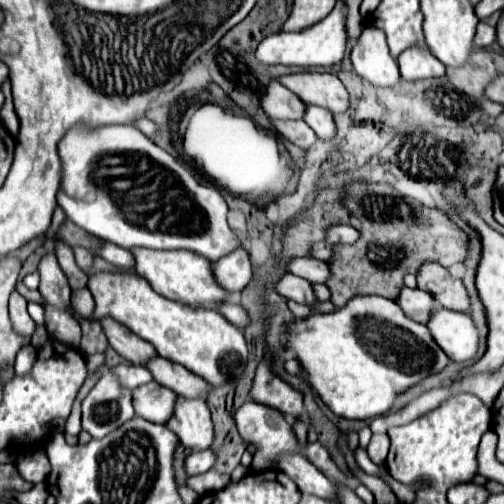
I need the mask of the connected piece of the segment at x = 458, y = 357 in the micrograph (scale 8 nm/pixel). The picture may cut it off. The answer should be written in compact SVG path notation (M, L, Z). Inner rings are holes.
M439 308L429 316L427 328L451 360L465 362L475 356L479 336L469 314Z

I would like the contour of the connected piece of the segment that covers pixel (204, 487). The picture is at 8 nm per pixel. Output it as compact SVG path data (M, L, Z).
M209 470L209 472L205 472L205 474L189 476L189 478L187 478L187 486L193 488L195 492L199 492L201 496L213 494L213 492L217 492L217 490L223 490L227 482L229 482L229 476L221 476L221 474L215 472L215 470Z

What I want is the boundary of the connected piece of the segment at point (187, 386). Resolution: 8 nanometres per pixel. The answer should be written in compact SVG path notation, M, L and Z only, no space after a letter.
M157 356L157 358L149 358L145 368L149 368L153 378L161 386L171 388L175 394L181 394L185 398L207 398L209 384L201 376L183 368L181 364L173 364Z

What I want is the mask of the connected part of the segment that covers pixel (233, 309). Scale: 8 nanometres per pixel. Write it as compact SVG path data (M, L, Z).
M221 302L221 306L217 306L217 310L237 328L243 328L247 324L247 312L239 306L239 304L229 304L229 302Z

